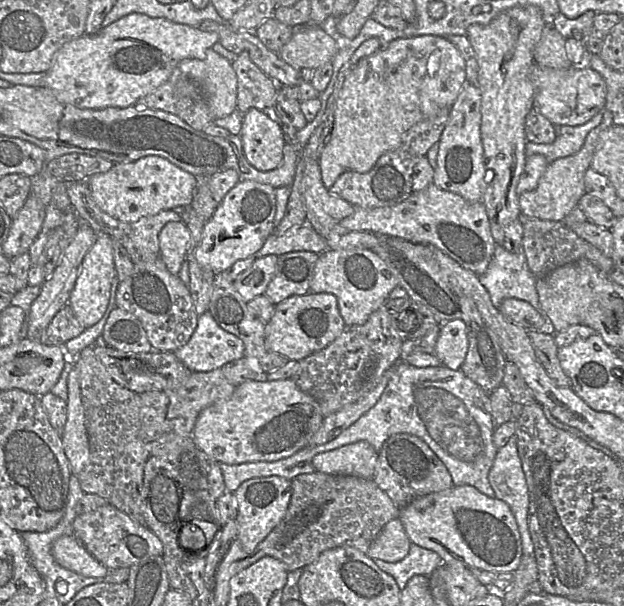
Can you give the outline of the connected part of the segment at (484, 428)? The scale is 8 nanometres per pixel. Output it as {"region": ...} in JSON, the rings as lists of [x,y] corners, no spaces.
{"region":[[[401,362],[398,364],[397,372],[389,381],[378,402],[333,440],[318,446],[307,446],[289,457],[274,462],[256,461],[237,465],[220,463],[219,467],[222,471],[227,491],[234,493],[243,482],[252,478],[280,476],[291,481],[298,475],[314,473],[316,470],[312,465],[312,459],[317,454],[358,441],[368,442],[379,452],[383,443],[392,435],[406,433],[419,437],[428,445],[447,468],[451,475],[453,486],[470,485],[482,494],[494,497],[494,491],[488,481],[488,474],[497,452],[493,443],[493,431],[489,394],[484,392],[460,369],[452,370],[444,365],[419,368]]]}

